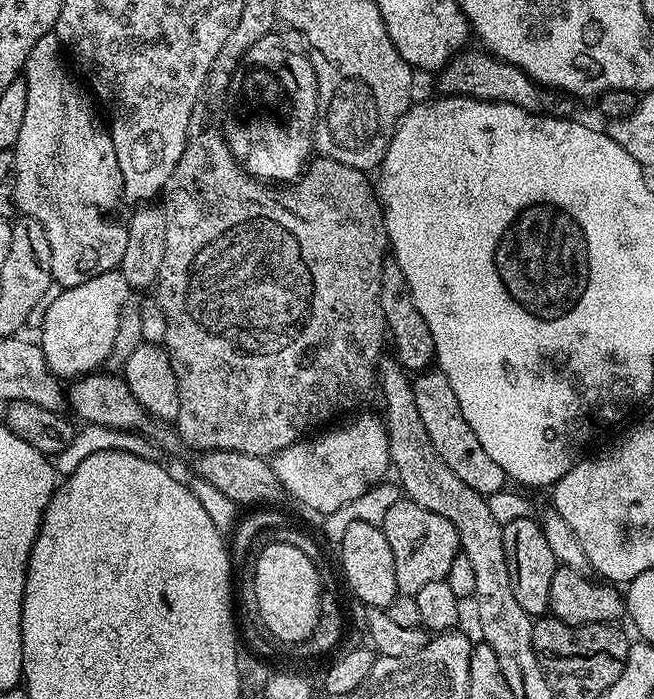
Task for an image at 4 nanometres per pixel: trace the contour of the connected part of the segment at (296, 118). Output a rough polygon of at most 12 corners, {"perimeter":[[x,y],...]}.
{"perimeter":[[279,34],[244,55],[222,131],[257,180],[313,159],[316,65]]}

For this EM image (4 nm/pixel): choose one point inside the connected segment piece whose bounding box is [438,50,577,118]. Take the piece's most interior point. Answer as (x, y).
(481, 76)

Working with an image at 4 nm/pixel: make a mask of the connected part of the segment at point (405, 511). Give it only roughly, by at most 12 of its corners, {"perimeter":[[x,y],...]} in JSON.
{"perimeter":[[399,498],[382,527],[397,593],[447,580],[461,555],[442,514]]}

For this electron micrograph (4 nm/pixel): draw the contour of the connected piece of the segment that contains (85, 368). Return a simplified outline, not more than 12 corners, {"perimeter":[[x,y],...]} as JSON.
{"perimeter":[[113,270],[57,293],[40,349],[57,378],[105,363],[130,289]]}

